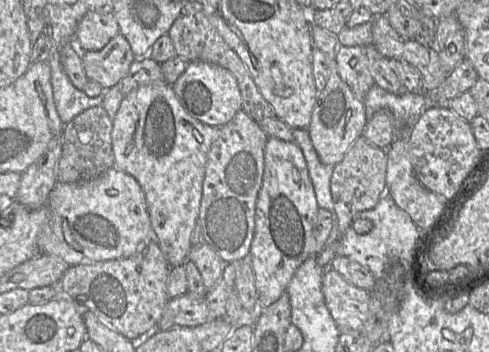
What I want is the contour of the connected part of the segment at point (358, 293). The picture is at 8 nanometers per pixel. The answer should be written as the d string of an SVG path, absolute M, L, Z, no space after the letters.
M328 268L322 278L322 293L340 334L363 332L371 312L370 292L352 285L338 272Z

